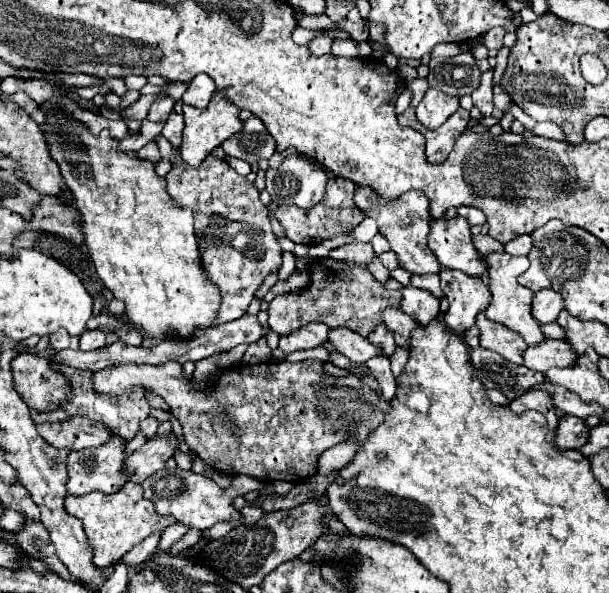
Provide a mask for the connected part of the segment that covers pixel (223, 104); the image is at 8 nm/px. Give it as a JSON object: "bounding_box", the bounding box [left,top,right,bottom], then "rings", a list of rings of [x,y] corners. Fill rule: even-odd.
{"bounding_box":[181,91,243,167],"rings":[[[215,91],[211,103],[207,105],[207,109],[197,109],[193,105],[185,105],[183,107],[183,115],[185,115],[185,129],[183,129],[183,143],[181,143],[181,159],[193,167],[197,167],[215,147],[219,147],[227,137],[241,133],[243,129],[243,121],[239,117],[241,109],[223,93],[223,91]]]}

